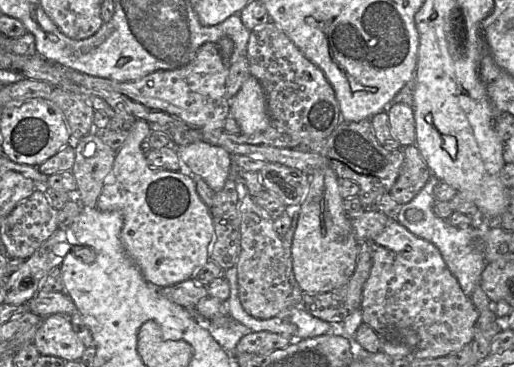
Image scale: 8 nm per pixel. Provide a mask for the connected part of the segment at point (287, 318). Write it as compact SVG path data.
M236 266L224 271L230 296L227 308L231 317L247 327L251 332L268 331L287 337L290 343L326 334L331 324L310 315L302 307L289 307L270 319L256 319L242 307L238 292Z

